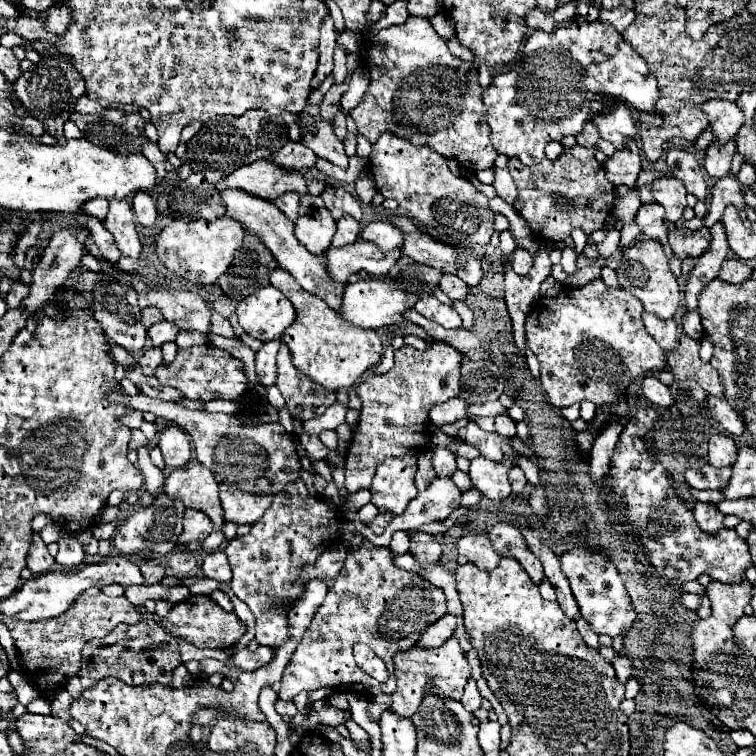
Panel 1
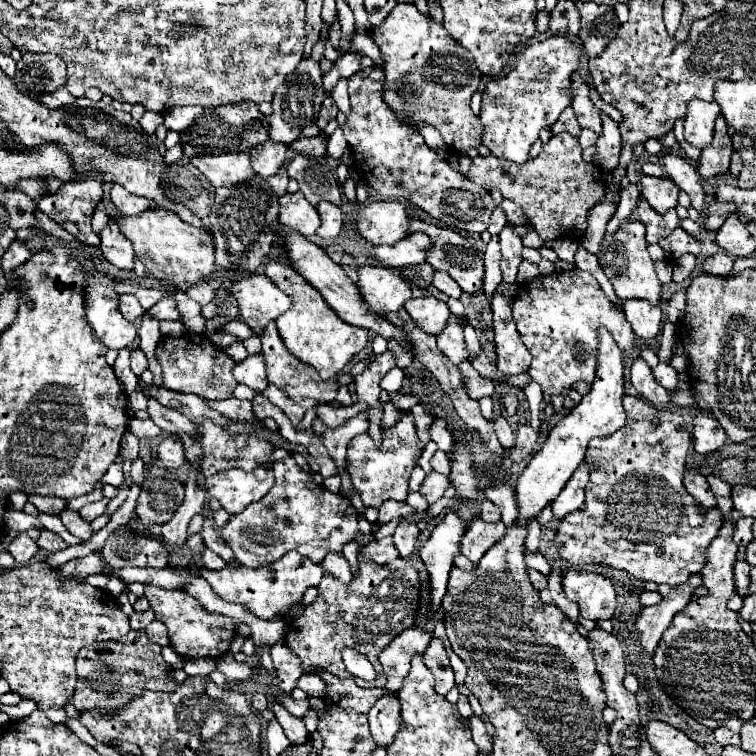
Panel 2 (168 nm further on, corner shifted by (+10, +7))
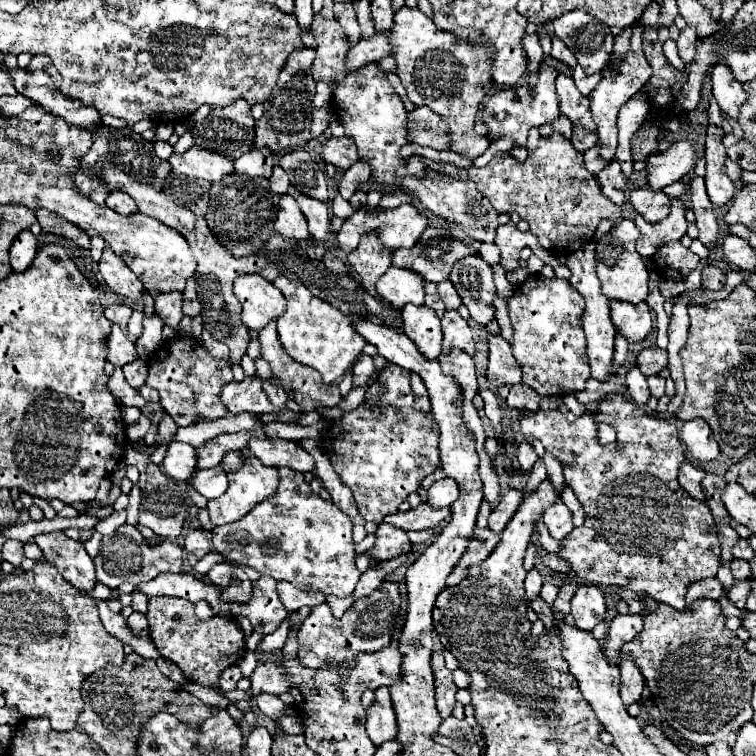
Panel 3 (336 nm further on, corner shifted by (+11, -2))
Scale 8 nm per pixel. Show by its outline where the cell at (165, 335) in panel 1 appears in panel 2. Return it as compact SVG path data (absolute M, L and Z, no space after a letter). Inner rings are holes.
M171 294L163 296L153 308L151 308L151 314L157 318L157 320L181 320L181 314L177 310L177 302Z

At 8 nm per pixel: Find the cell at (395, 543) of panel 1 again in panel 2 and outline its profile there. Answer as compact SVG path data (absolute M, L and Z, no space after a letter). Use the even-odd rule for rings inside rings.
M389 536L389 538L383 538L383 540L379 540L379 542L369 542L369 544L365 544L361 550L359 550L359 556L363 558L363 560L369 560L369 562L375 562L375 564L389 564L391 560L395 560L395 558L399 558L399 554L397 554L397 548L393 546L393 538Z

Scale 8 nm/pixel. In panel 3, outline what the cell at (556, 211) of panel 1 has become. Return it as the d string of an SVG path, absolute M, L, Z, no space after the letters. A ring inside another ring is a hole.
M554 133L546 139L540 139L538 149L534 153L530 153L524 163L518 163L516 159L512 159L510 153L496 153L494 159L486 167L482 167L482 169L468 167L466 171L468 171L470 181L476 183L478 191L492 203L492 207L498 213L516 211L522 219L526 219L530 223L532 235L536 235L540 245L548 251L566 253L566 255L572 251L578 251L580 247L584 247L584 243L588 243L594 237L594 231L602 219L612 219L612 221L620 219L620 207L616 207L602 193L596 177L586 171L586 167L582 165L582 153L576 151L572 147L572 143L558 133Z

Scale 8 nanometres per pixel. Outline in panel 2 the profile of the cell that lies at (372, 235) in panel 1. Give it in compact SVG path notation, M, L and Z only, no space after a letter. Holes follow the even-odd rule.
M377 200L363 206L355 218L357 232L371 244L395 244L409 234L405 204Z

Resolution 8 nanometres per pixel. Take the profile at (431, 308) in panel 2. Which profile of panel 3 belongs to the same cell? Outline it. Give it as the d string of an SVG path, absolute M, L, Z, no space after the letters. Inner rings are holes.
M408 303L402 311L404 333L428 359L438 359L442 351L442 327L434 309Z

